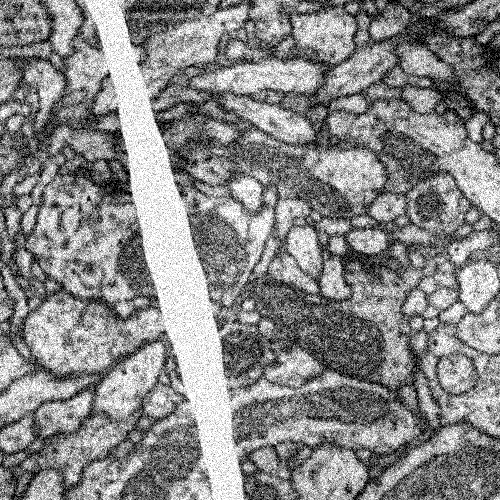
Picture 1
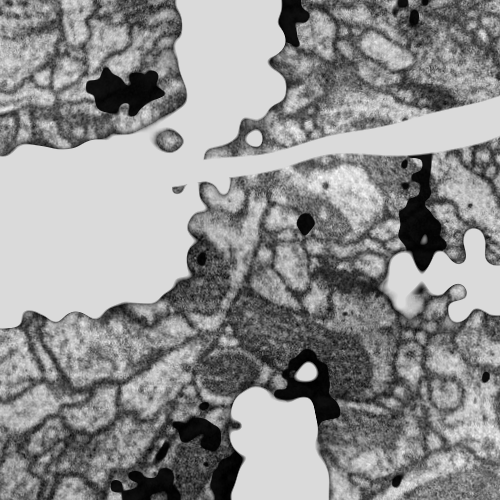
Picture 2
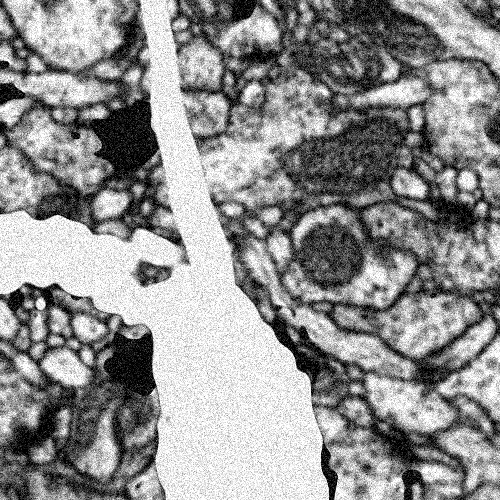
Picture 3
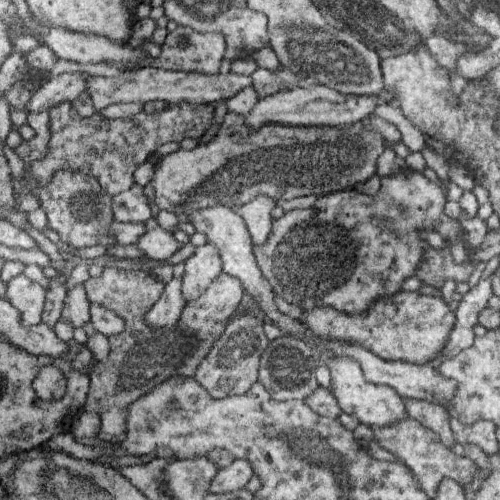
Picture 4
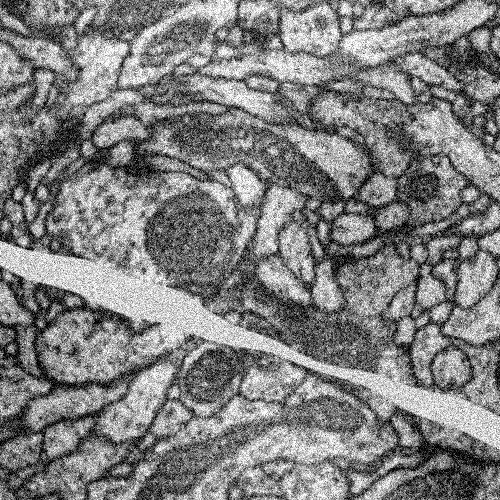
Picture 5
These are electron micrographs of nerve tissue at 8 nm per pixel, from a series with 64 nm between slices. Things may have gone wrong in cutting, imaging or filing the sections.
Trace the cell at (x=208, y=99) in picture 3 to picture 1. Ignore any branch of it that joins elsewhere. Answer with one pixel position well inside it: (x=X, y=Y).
(x=414, y=148)

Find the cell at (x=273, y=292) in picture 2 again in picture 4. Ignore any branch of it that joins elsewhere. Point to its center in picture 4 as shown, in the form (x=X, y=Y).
(x=206, y=316)

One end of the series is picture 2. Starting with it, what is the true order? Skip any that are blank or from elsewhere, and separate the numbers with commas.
2, 1, 5, 4, 3

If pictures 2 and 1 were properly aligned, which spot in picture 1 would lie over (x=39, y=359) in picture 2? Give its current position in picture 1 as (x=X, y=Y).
(x=19, y=356)

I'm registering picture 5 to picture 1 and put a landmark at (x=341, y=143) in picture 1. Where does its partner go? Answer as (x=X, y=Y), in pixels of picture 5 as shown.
(x=334, y=129)

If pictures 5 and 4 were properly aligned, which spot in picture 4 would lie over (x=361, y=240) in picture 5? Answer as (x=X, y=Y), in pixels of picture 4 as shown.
(x=143, y=254)

